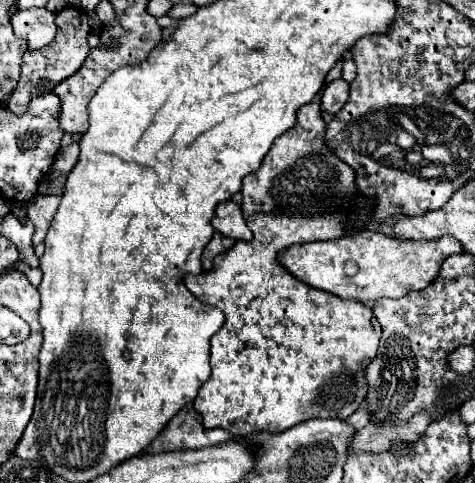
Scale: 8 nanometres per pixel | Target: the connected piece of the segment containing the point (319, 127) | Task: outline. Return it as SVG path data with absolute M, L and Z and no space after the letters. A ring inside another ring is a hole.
M322 90L318 92L316 100L300 108L296 112L296 128L290 128L284 136L276 138L270 152L264 156L260 170L248 174L242 180L242 214L248 218L250 214L300 214L300 216L312 216L312 214L328 214L328 212L342 212L342 214L356 214L356 174L348 164L344 164L334 150L324 144L324 132L326 132L326 122L322 118L320 110L320 96Z

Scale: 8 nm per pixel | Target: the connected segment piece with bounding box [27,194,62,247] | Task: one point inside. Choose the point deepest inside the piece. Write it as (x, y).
(41, 211)

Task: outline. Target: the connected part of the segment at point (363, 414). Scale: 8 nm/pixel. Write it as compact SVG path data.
M360 408L358 412L354 412L352 416L346 418L346 422L350 422L350 426L354 426L354 430L364 428L364 426L368 424L368 420L370 420L370 414L368 414L364 408Z

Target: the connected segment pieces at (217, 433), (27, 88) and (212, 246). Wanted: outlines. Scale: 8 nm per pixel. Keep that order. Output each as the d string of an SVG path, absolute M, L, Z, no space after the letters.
M192 404L184 406L166 426L166 430L150 444L146 452L172 452L180 448L202 448L220 444L232 438L230 432L222 428L206 430L202 426L200 414L192 408Z
M66 6L64 10L60 10L56 14L56 26L58 26L56 40L52 44L48 44L48 48L40 48L36 52L28 50L22 56L22 74L20 74L18 86L14 88L12 100L8 102L8 106L12 108L14 114L24 114L26 106L32 98L52 92L54 86L58 86L64 78L72 76L88 56L90 46L88 46L86 38L88 38L90 26L88 26L88 14L82 8Z
M216 232L216 234L212 236L212 240L210 240L210 242L206 244L206 248L204 248L202 268L204 268L204 270L210 270L210 268L212 268L212 258L218 256L220 252L227 252L234 244L234 239L222 236L220 232Z

